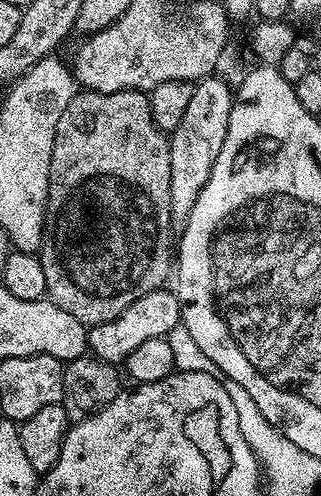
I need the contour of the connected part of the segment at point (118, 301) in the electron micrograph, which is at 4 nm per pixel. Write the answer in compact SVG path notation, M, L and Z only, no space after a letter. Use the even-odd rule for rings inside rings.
M122 90L114 94L77 91L76 96L62 110L62 119L58 122L54 134L54 150L50 154L50 186L48 187L48 213L44 223L44 240L38 253L42 262L42 271L46 274L46 296L57 304L66 314L74 314L78 322L86 326L110 322L146 294L165 287L169 283L174 268L174 225L170 214L170 146L169 137L158 126L150 114L150 102L143 92Z

